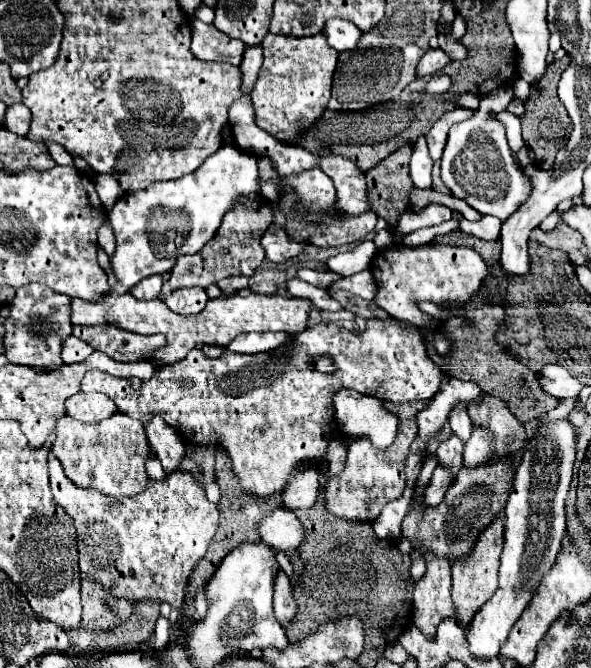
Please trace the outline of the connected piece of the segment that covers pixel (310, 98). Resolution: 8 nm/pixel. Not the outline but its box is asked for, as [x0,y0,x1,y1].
[251,33,337,145]

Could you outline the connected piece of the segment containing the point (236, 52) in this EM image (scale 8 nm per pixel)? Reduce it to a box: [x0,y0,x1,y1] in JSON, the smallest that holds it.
[193,21,245,65]

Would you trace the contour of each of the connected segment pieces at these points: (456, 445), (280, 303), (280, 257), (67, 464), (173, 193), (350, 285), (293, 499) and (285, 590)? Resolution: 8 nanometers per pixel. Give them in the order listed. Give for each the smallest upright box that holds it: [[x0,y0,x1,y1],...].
[[437,435,463,481],[71,295,313,363],[261,227,307,263],[51,413,151,497],[109,143,259,289],[329,268,377,302],[283,469,319,511],[273,571,297,627]]

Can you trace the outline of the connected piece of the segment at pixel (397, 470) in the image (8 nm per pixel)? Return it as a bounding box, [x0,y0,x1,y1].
[325,401,427,521]

